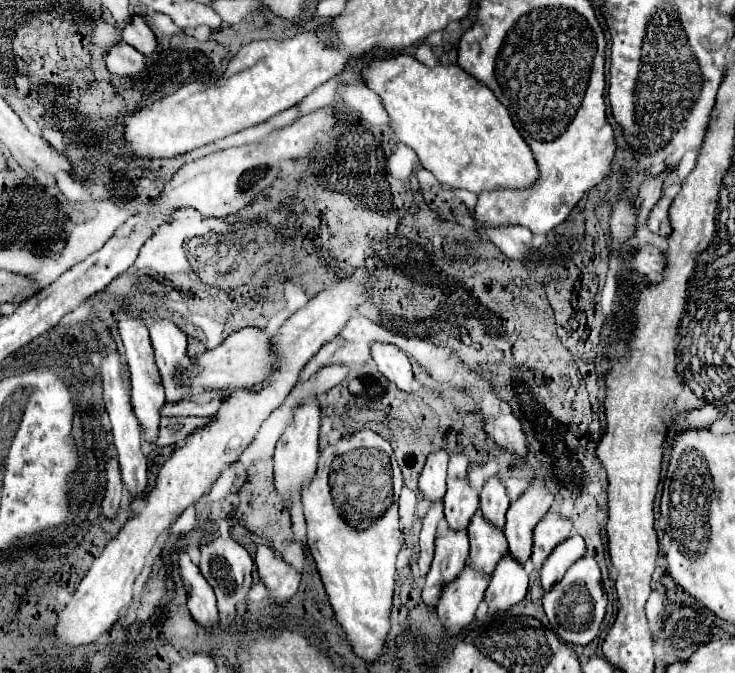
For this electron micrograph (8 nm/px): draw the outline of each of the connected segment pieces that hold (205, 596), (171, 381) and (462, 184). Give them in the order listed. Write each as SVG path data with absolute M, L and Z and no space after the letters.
M180 552L180 576L184 580L184 586L188 588L188 610L192 618L204 628L214 628L218 624L214 590L200 574L198 566L192 564L186 552Z
M154 320L150 324L150 338L156 354L156 364L166 388L166 402L180 402L192 394L190 388L178 384L178 368L186 368L186 334L170 320Z
M400 54L396 58L374 60L368 68L362 70L362 76L366 86L372 88L382 98L388 116L396 124L398 128L396 140L410 146L418 154L420 164L426 170L430 170L444 186L464 188L480 194L484 190L496 190L496 188L522 190L530 188L538 180L540 172L534 154L520 136L520 132L514 128L506 108L498 102L498 98L490 92L490 88L474 80L458 64L440 62L434 68L428 68L420 64L414 56Z

